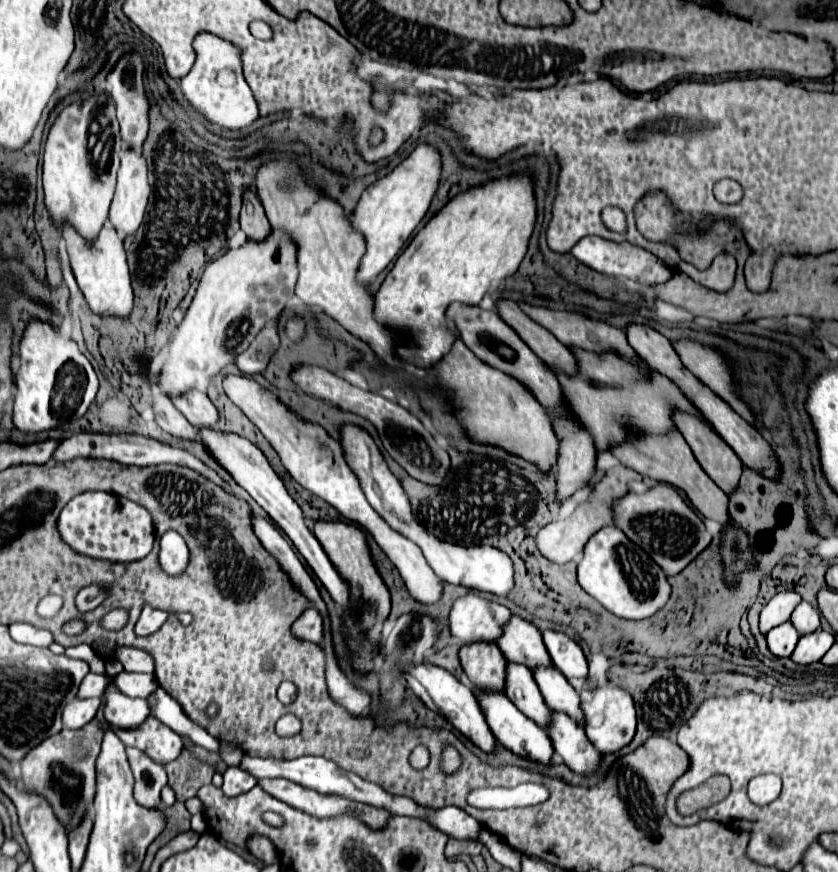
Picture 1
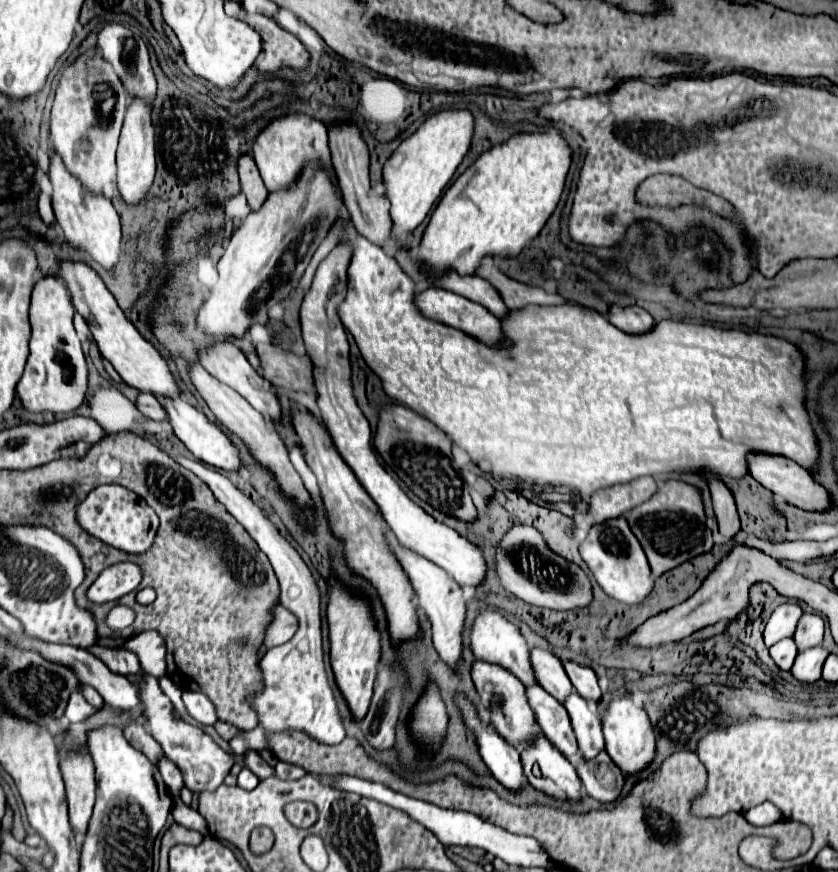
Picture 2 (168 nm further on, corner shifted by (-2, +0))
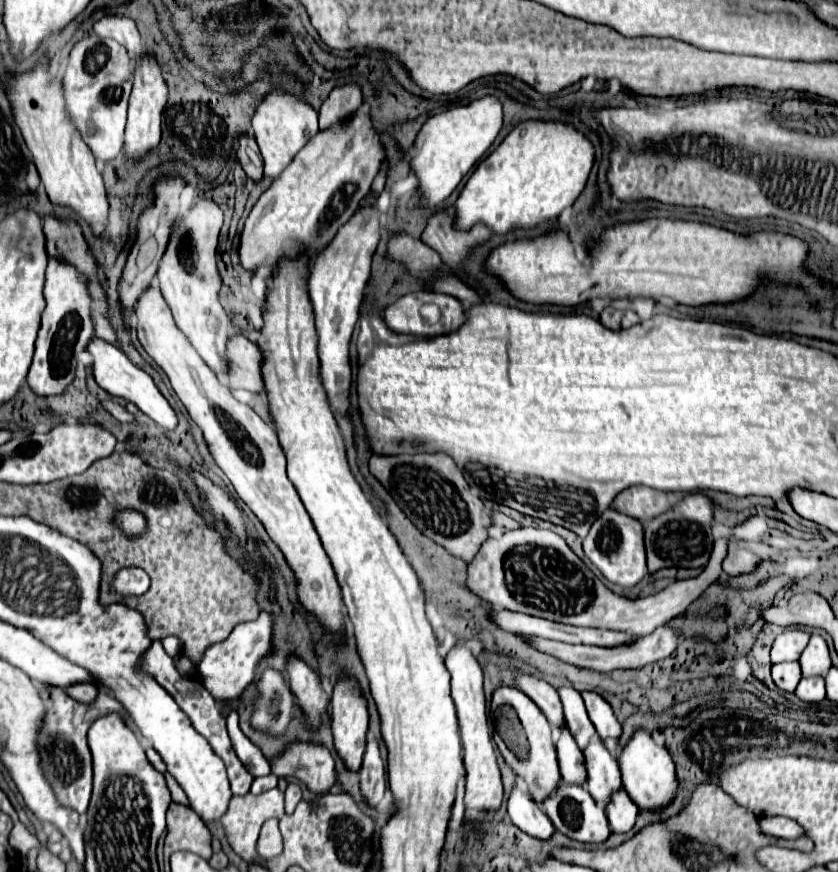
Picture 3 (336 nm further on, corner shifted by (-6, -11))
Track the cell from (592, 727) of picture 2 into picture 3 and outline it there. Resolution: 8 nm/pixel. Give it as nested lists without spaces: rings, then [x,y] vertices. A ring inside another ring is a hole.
[[[598,737],[592,739],[592,743],[584,749],[584,757],[586,757],[586,769],[588,769],[586,789],[596,803],[608,805],[612,795],[622,789],[618,763]]]

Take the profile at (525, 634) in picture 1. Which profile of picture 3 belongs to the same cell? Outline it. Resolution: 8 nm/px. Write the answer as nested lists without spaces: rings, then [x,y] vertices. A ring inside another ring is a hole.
[[[558,689],[562,705],[564,705],[564,717],[568,723],[568,729],[576,741],[576,745],[580,749],[586,749],[586,745],[592,741],[592,737],[596,735],[596,729],[592,725],[592,721],[588,719],[582,695],[574,689]]]

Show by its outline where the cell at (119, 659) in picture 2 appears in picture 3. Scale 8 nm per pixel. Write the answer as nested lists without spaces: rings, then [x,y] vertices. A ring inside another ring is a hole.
[[[156,639],[156,641],[152,643],[152,647],[148,649],[148,653],[144,655],[142,667],[144,667],[152,677],[156,677],[156,681],[174,697],[174,701],[180,705],[180,709],[190,717],[190,721],[192,721],[192,725],[196,727],[196,731],[202,733],[202,735],[208,739],[208,743],[212,745],[212,749],[224,759],[226,769],[228,769],[228,779],[230,779],[230,785],[232,785],[232,793],[234,793],[234,795],[246,795],[246,793],[250,791],[250,785],[252,785],[254,777],[248,775],[244,763],[236,757],[236,753],[234,753],[234,749],[232,749],[232,743],[230,743],[230,737],[228,737],[228,731],[226,731],[226,721],[222,719],[222,715],[220,715],[220,711],[218,711],[218,707],[216,707],[216,699],[204,689],[202,683],[198,683],[196,679],[186,679],[186,677],[182,677],[182,675],[178,673],[174,659],[164,651],[160,639]]]

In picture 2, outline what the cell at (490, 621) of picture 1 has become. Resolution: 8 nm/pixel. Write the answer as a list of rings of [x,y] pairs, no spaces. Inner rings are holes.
[[[482,610],[472,624],[470,630],[470,650],[478,660],[486,660],[492,664],[506,666],[512,674],[516,674],[524,684],[532,680],[532,672],[528,672],[528,644],[524,636],[520,634],[520,628],[512,624],[506,616],[502,616],[500,610]]]

